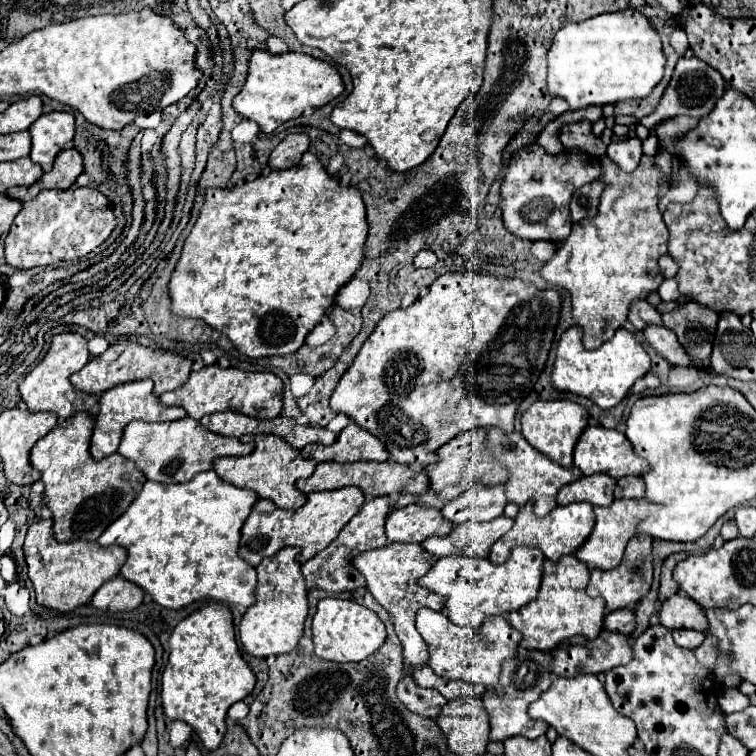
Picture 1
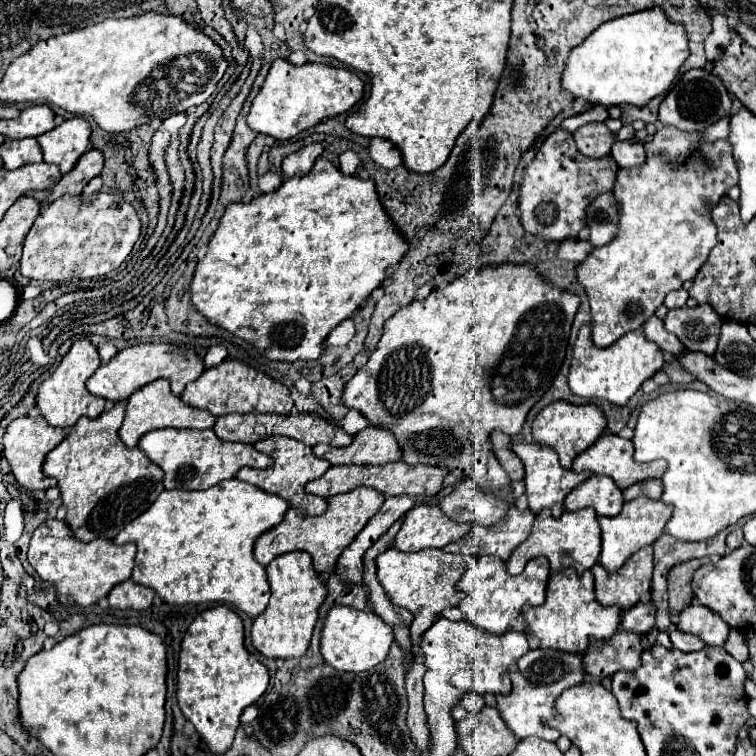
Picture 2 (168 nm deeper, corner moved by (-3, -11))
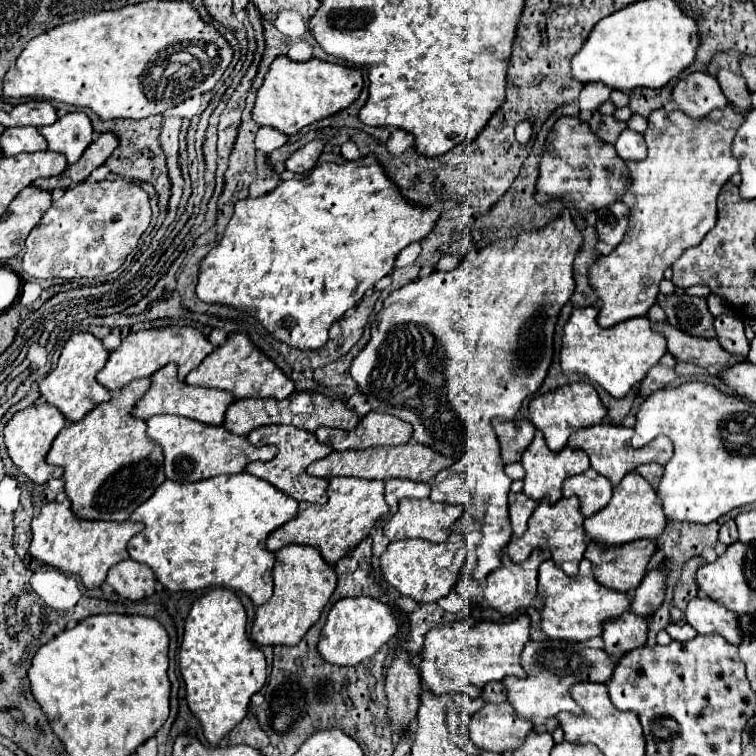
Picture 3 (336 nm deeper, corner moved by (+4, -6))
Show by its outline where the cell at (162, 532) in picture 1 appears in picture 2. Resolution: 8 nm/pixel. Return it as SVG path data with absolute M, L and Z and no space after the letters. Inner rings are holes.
M227 479L225 483L217 483L205 491L161 491L155 503L131 521L113 541L115 545L137 545L131 579L153 589L167 605L227 603L239 607L249 617L257 617L269 603L269 583L265 567L253 559L253 543L261 533L281 523L287 509L289 503L281 497L265 493L239 479Z

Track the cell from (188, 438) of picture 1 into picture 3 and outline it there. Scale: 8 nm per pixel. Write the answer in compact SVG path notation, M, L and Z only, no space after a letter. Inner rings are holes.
M152 416L148 420L148 436L162 446L166 478L176 482L198 482L220 474L238 474L250 462L266 462L276 456L274 446L254 448L247 437L230 434L224 426L204 426L184 416Z

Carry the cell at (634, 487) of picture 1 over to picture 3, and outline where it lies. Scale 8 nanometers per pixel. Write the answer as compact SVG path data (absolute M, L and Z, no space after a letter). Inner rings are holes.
M650 462L650 464L638 466L636 472L640 472L640 474L650 482L650 486L656 490L656 488L658 488L658 482L660 482L660 478L662 478L662 474L664 474L664 468L662 468L660 464L656 464L656 462Z

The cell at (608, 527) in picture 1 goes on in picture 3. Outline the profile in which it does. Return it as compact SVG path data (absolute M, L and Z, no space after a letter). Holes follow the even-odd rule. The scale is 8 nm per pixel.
M638 472L626 474L622 482L614 488L612 500L598 514L584 520L586 534L592 540L602 542L604 546L620 546L640 538L658 538L664 526L666 526L666 516L664 516L660 498L656 496L654 488Z

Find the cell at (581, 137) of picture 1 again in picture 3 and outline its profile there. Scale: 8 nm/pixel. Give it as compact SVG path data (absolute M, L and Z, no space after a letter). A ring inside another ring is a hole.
M594 112L590 118L590 128L594 134L598 134L598 138L614 144L618 140L620 132L626 130L626 122L620 122L614 116L602 116L600 112Z

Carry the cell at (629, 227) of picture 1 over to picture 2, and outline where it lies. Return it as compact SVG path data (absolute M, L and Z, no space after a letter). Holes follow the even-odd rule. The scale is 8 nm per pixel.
M659 127L653 139L645 143L645 151L647 161L643 167L621 169L617 173L613 195L619 203L619 233L611 243L591 249L575 271L591 305L591 339L601 349L613 345L625 333L641 329L657 307L663 305L667 293L681 289L683 281L695 279L709 251L717 243L717 229L709 219L705 203L717 203L739 181L731 147L725 139L703 143L699 141L699 133L683 133L675 127ZM703 159L711 161L711 169L703 167Z

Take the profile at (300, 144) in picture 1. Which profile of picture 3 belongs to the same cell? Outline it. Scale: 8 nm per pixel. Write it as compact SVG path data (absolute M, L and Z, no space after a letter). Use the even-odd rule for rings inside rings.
M314 140L308 142L306 146L302 146L300 150L296 150L288 160L286 160L286 170L294 172L294 174L304 174L308 170L312 170L316 166L318 156L322 154L324 142L322 140Z

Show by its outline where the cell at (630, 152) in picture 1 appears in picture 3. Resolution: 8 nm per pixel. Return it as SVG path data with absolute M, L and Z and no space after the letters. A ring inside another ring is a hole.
M626 128L620 138L616 140L616 152L622 160L642 160L646 158L646 144L644 144L644 136Z

